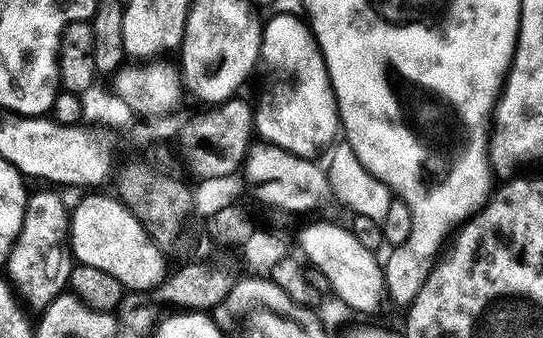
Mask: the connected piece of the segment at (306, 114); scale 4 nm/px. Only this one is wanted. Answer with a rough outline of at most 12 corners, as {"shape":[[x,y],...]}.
{"shape":[[326,59],[299,87],[269,75],[255,109],[266,142],[304,159],[340,136]]}

